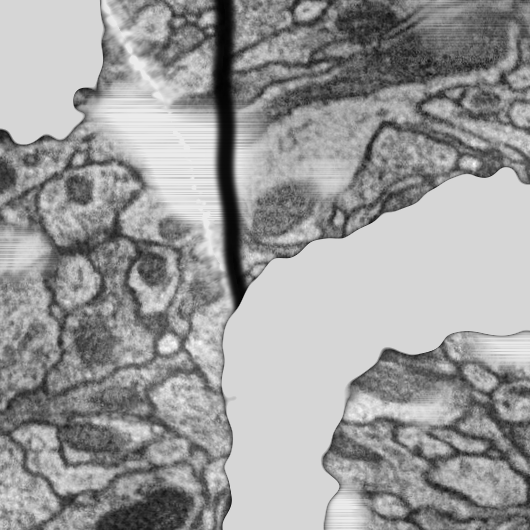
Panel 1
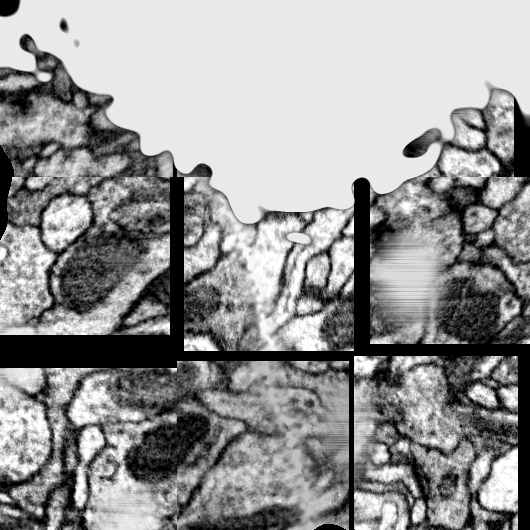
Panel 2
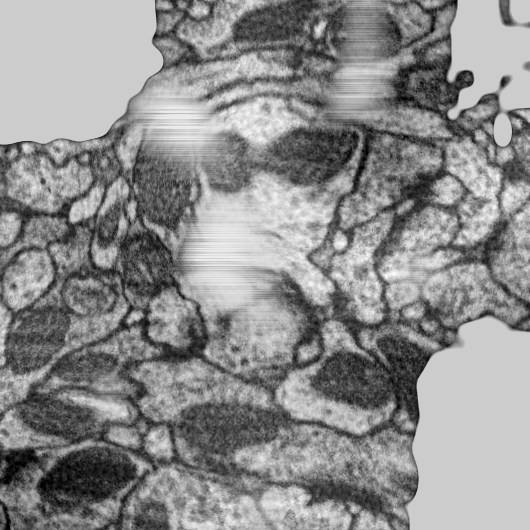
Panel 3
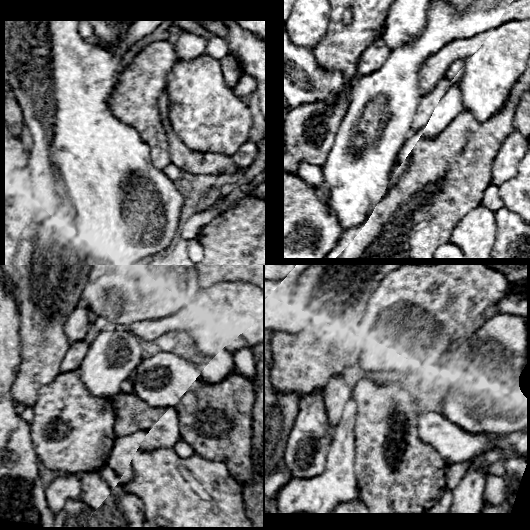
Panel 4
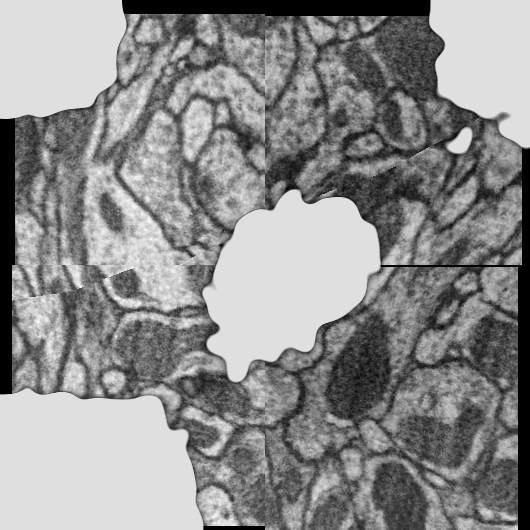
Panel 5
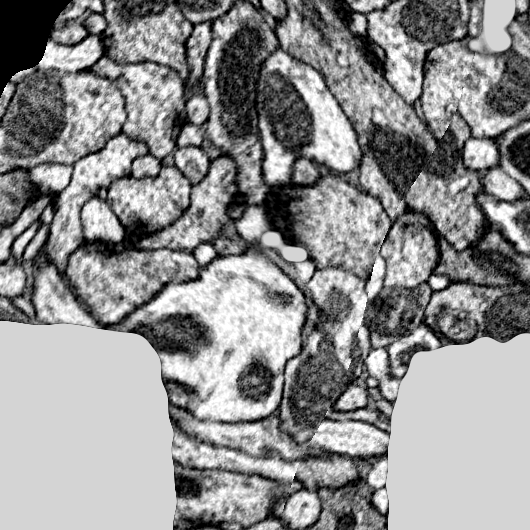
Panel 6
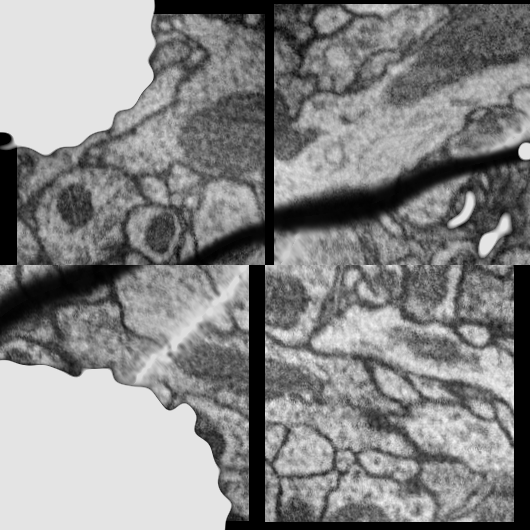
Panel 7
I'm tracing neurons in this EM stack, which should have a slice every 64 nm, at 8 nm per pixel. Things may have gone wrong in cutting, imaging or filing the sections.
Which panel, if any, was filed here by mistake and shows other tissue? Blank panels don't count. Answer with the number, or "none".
none

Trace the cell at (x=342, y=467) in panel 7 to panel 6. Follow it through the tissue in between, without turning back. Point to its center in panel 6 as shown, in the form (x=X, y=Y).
(x=358, y=24)

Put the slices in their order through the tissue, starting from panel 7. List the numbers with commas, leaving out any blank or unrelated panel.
7, 4, 1, 5, 6, 3, 2

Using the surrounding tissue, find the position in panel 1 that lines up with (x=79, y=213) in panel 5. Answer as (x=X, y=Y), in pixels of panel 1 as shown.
(x=330, y=95)

